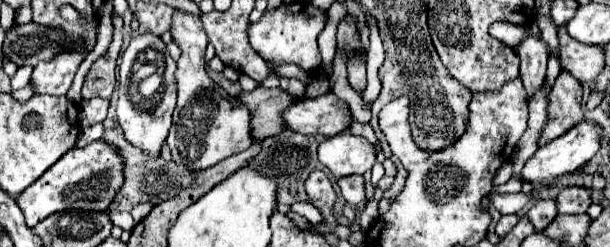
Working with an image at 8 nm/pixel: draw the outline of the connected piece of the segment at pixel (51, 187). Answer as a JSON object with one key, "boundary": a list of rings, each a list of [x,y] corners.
{"boundary":[[[93,141],[87,147],[79,149],[73,147],[59,159],[39,181],[23,195],[19,195],[19,207],[25,215],[27,227],[35,227],[39,221],[49,217],[57,211],[101,211],[107,213],[111,203],[115,201],[119,189],[125,183],[125,159],[119,155],[119,149],[115,149],[107,141]]]}

